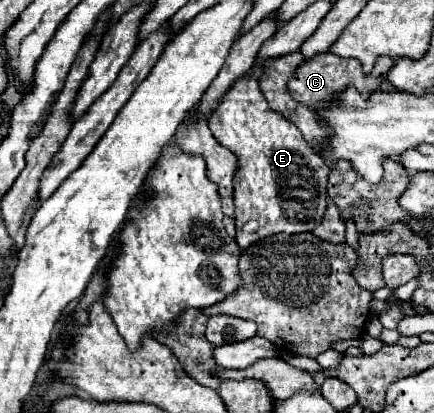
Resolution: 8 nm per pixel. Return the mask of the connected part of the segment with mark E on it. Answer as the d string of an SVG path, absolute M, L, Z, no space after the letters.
M240 76L234 82L234 88L230 88L230 94L226 94L226 100L222 100L222 108L218 108L214 116L210 116L208 128L212 130L212 136L224 148L234 152L238 158L238 170L234 178L234 204L236 204L234 220L236 220L236 242L242 250L272 234L278 232L298 234L314 230L320 224L322 214L326 212L328 206L326 180L330 168L304 140L302 132L290 120L270 110L266 98L258 88L258 80L246 80L246 76Z

